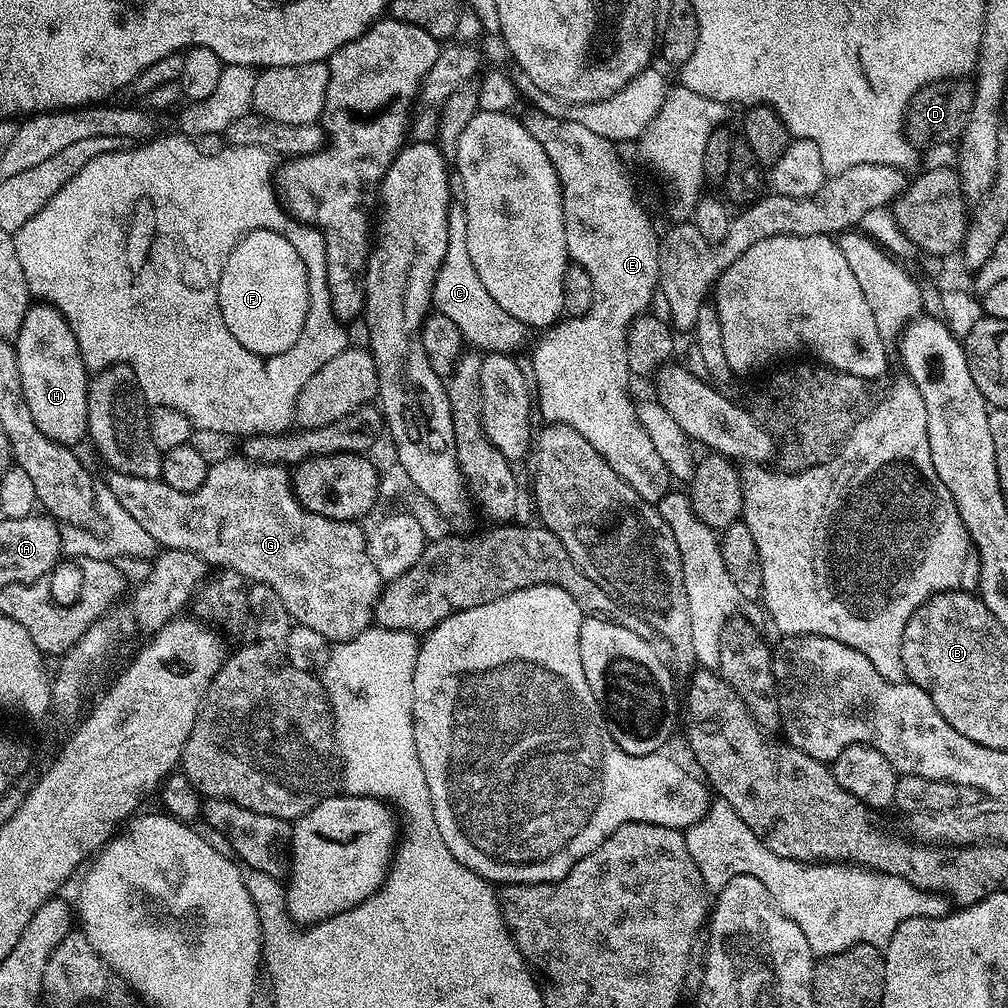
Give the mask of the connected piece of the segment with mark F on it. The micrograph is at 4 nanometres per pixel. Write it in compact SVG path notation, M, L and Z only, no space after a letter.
M256 232L236 249L222 270L218 300L234 338L263 356L282 354L294 346L309 310L309 286L301 255L283 237Z

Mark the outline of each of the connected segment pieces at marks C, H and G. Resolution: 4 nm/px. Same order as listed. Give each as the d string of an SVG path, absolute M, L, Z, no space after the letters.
M454 204L449 208L448 234L447 256L435 280L433 292L435 311L454 322L458 330L461 330L465 341L471 347L476 346L475 349L509 354L517 351L516 348L523 344L528 334L527 325L518 322L513 315L507 314L502 306L487 293L486 286L483 286L482 280L478 277L478 272L469 260L464 210L461 205Z
M40 302L28 309L28 314L22 324L22 330L14 337L14 347L16 349L16 361L18 362L18 374L22 382L22 394L26 398L26 406L30 406L30 414L34 417L34 424L38 426L47 437L50 437L59 444L76 446L76 443L78 443L80 439L85 439L85 437L88 436L88 382L90 373L88 367L84 365L82 354L78 350L78 342L74 338L74 330L70 330L70 326L61 312L53 308L51 304Z
M243 455L228 456L225 460L220 460L209 467L206 474L206 482L202 482L202 486L198 486L198 490L193 492L183 492L182 490L174 490L174 486L165 484L163 479L151 480L150 478L134 478L127 476L121 472L109 471L107 491L112 493L116 501L120 503L122 508L126 510L134 522L138 522L138 526L142 526L142 530L146 530L146 534L150 534L150 538L154 538L157 545L161 549L177 548L178 550L186 550L192 552L195 556L200 557L205 565L222 564L224 569L231 570L237 577L243 578L248 582L265 583L266 586L274 588L279 598L282 598L282 604L288 611L291 619L296 624L310 627L311 630L318 630L330 642L339 642L354 639L356 635L362 634L368 628L373 627L374 617L376 614L376 600L380 597L382 591L382 581L378 566L374 564L368 553L368 537L365 529L360 529L359 523L351 520L331 520L322 514L314 514L310 510L300 505L300 499L296 496L296 490L292 486L292 477L289 469L282 464L259 464L253 460L244 459Z

